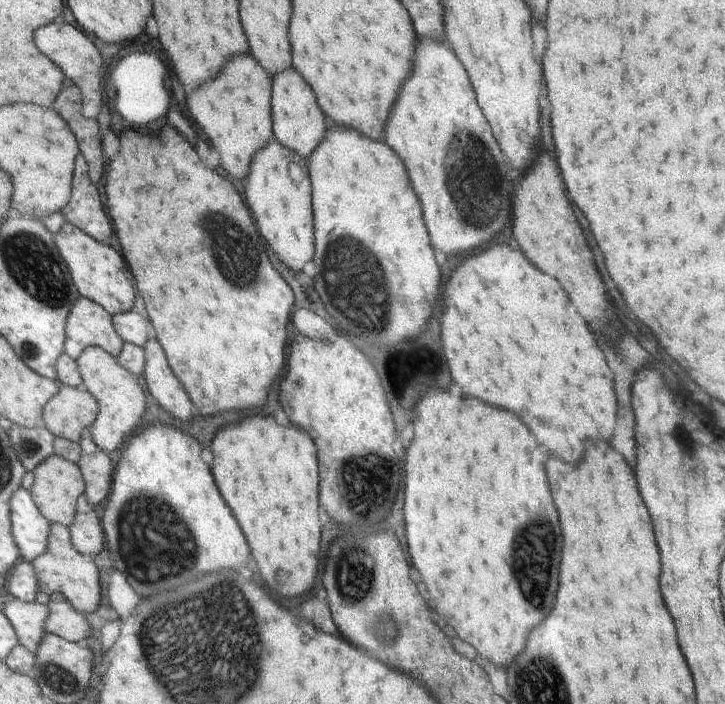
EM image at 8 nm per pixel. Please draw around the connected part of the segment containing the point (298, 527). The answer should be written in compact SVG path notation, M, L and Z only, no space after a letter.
M250 416L240 424L224 428L214 442L216 466L214 474L222 484L222 494L238 516L238 524L250 536L254 560L260 576L280 598L294 598L306 594L318 570L320 554L320 518L318 518L318 462L316 446L310 436L294 426L280 426L272 416Z

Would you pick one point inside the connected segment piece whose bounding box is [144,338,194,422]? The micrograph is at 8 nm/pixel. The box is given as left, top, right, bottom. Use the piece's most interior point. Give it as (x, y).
(165, 386)

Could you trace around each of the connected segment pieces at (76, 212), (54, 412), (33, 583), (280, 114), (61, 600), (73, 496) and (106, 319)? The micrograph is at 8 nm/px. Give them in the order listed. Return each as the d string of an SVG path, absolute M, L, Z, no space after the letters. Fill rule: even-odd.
M84 153L78 158L78 172L73 185L73 195L62 212L70 224L81 228L96 240L108 242L114 236L114 224L104 210L100 190L90 178L90 166Z
M62 386L61 391L45 406L43 414L44 424L57 436L80 443L85 428L97 422L101 405L97 397L88 388Z
M19 560L13 568L7 589L18 600L34 603L39 590L39 578L34 563Z
M295 68L282 69L274 75L273 81L273 138L308 158L325 136L329 127L328 118L317 103L310 84Z
M53 593L50 596L47 607L50 609L49 619L45 629L48 633L54 633L66 640L87 643L98 633L88 624L84 614L62 593Z
M54 454L49 456L34 474L36 477L31 492L38 508L41 508L47 517L51 517L53 522L70 526L76 518L79 500L87 492L87 482L81 465Z
M82 296L69 316L65 352L77 361L91 346L105 348L118 358L125 347L125 340L115 327L113 315L101 304Z

